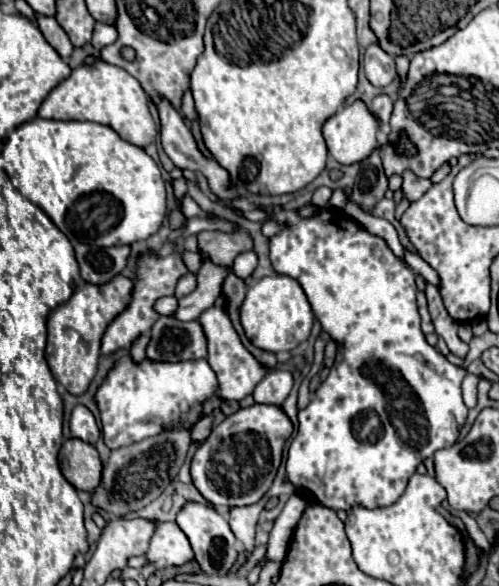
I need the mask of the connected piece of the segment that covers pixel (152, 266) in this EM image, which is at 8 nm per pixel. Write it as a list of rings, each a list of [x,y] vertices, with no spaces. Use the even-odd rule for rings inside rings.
[[[173,254],[169,258],[155,258],[155,256],[143,256],[141,262],[139,262],[139,268],[137,268],[137,284],[135,284],[135,290],[133,290],[133,300],[131,304],[127,306],[125,312],[121,312],[107,328],[105,336],[103,336],[103,344],[101,344],[101,354],[103,356],[111,356],[115,354],[117,350],[121,348],[131,348],[131,344],[143,336],[143,334],[149,334],[151,326],[155,324],[155,320],[159,318],[159,314],[153,310],[153,304],[157,298],[161,296],[173,296],[175,294],[175,284],[179,280],[179,272],[181,276],[187,272],[185,264],[181,262],[181,256]]]

